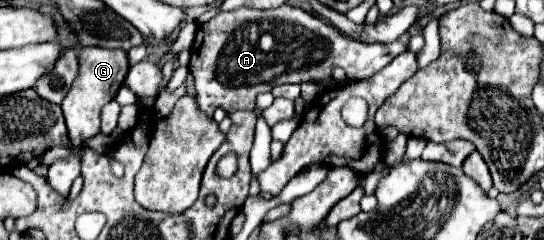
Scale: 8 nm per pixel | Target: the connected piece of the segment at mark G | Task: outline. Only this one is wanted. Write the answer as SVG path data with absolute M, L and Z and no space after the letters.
M89 46L78 50L79 74L63 100L61 108L67 122L69 140L75 148L79 148L87 138L99 134L99 112L101 108L111 102L125 82L125 76L129 72L129 60L127 52L117 49L107 49L98 46Z

